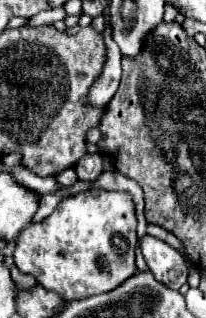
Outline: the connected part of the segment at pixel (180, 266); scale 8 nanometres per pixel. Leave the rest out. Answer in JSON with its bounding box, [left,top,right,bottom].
[142,235,188,291]

